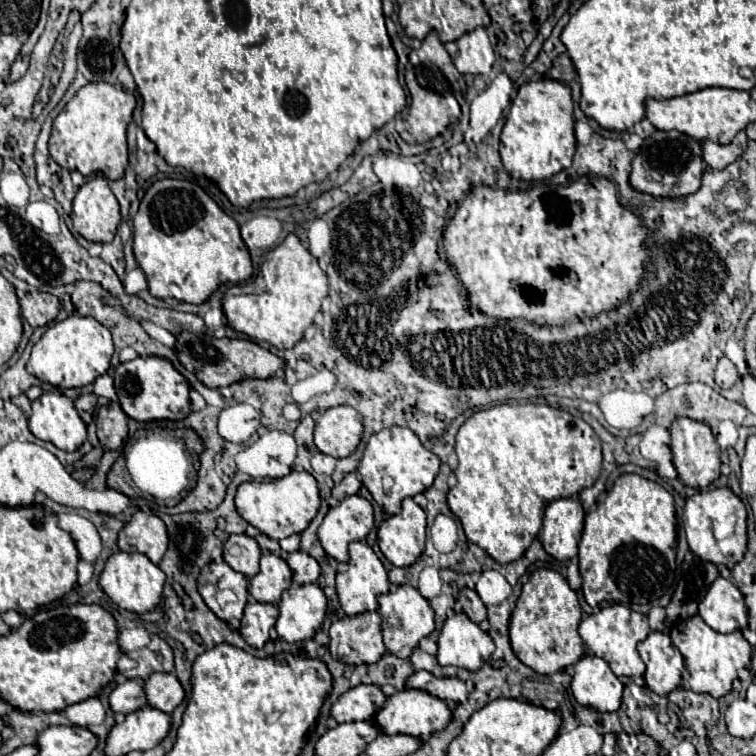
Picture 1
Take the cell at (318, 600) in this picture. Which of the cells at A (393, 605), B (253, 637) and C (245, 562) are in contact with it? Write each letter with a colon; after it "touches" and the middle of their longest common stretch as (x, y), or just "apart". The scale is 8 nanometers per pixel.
A: apart
B: touches (277, 617)
C: apart

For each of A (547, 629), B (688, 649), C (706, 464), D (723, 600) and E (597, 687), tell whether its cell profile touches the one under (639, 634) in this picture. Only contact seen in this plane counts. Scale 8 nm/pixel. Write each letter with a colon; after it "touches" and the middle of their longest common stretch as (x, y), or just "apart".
A: touches (579, 635)
B: apart
C: apart
D: apart
E: touches (607, 664)

